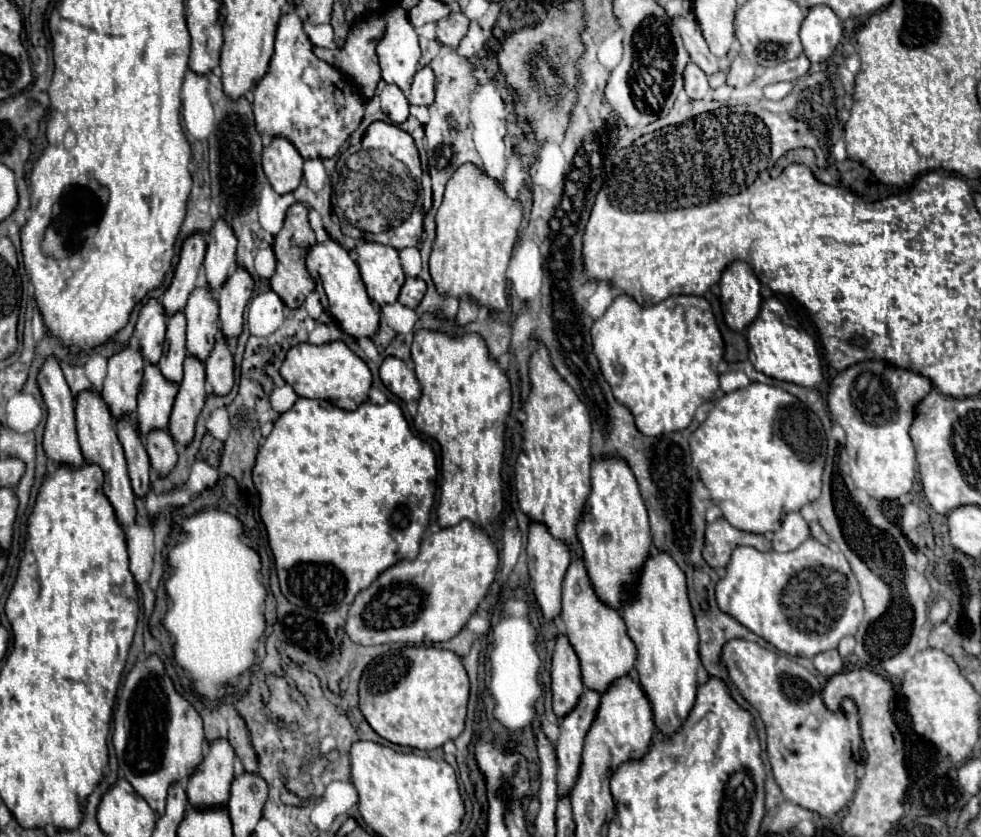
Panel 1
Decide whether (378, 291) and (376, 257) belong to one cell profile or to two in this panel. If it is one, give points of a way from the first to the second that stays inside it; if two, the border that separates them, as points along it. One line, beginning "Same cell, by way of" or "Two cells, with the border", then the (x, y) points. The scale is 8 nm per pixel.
Same cell, by way of (375, 274)

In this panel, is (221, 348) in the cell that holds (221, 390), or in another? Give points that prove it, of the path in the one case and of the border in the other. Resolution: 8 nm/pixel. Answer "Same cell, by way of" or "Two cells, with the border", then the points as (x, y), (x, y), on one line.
Same cell, by way of (214, 361)

